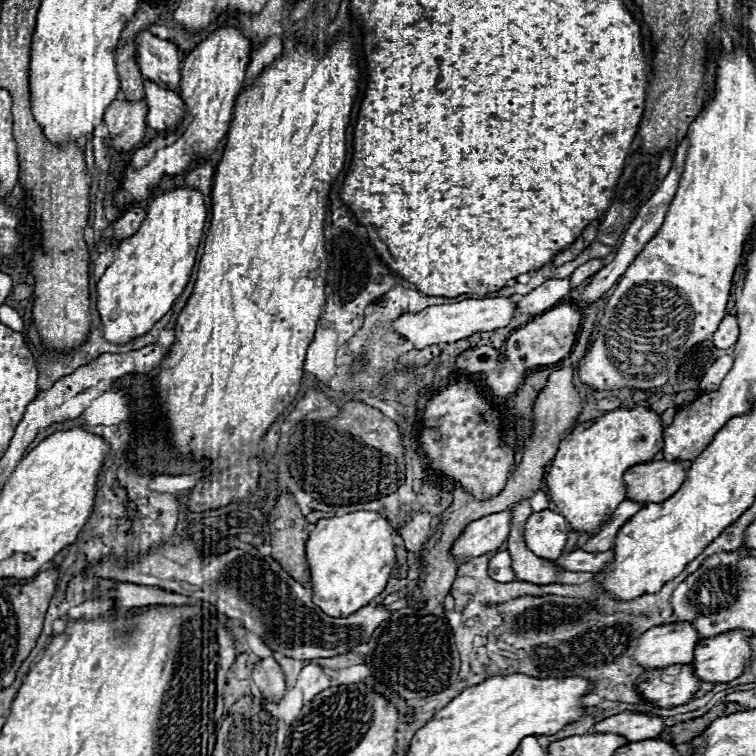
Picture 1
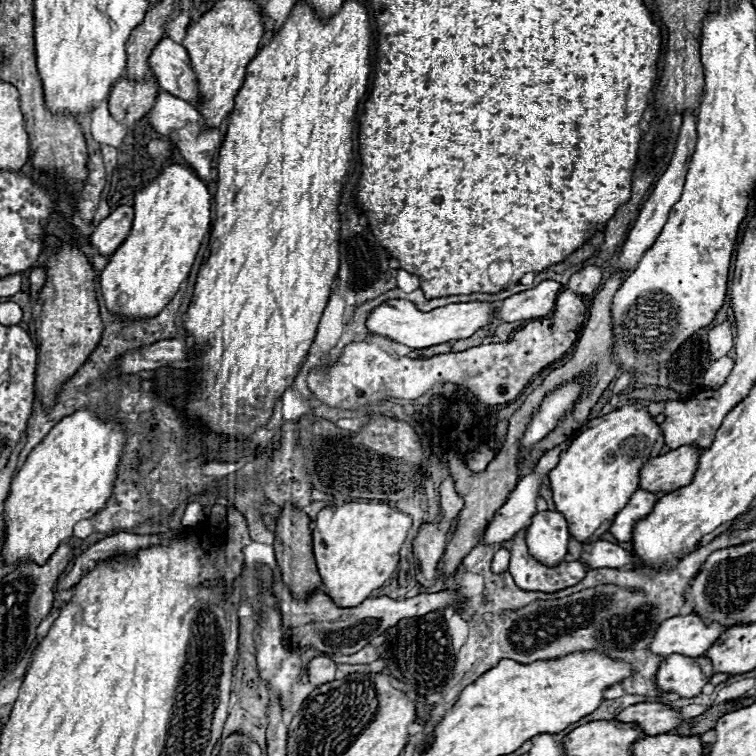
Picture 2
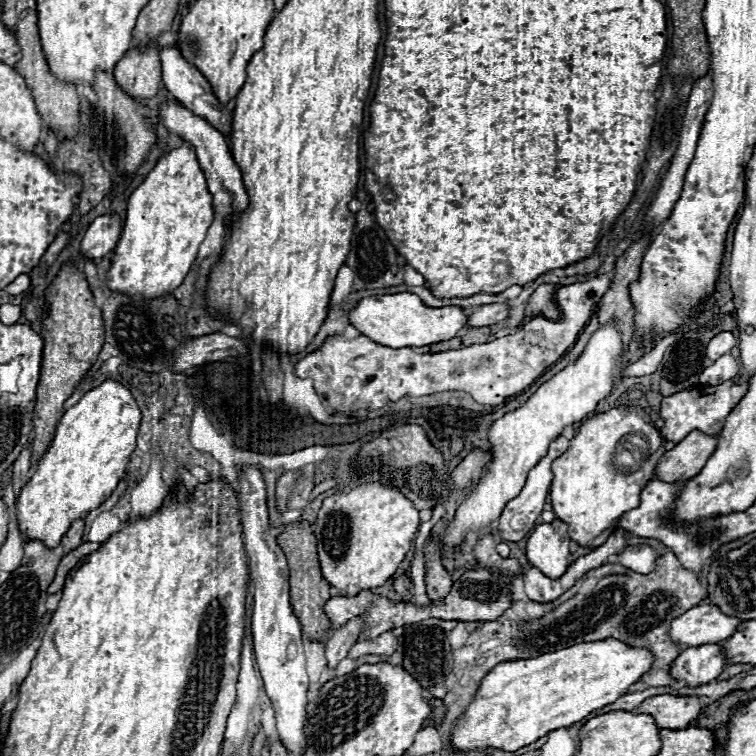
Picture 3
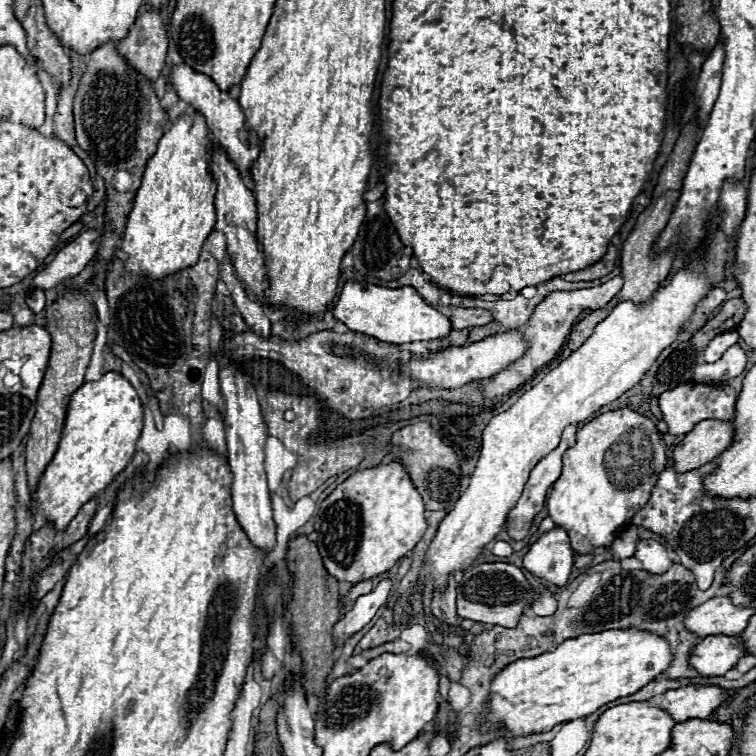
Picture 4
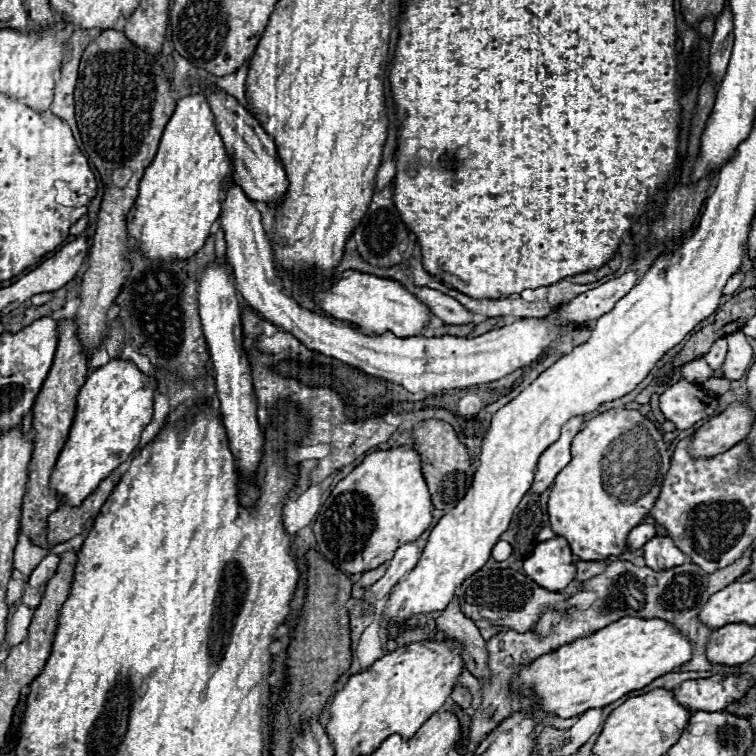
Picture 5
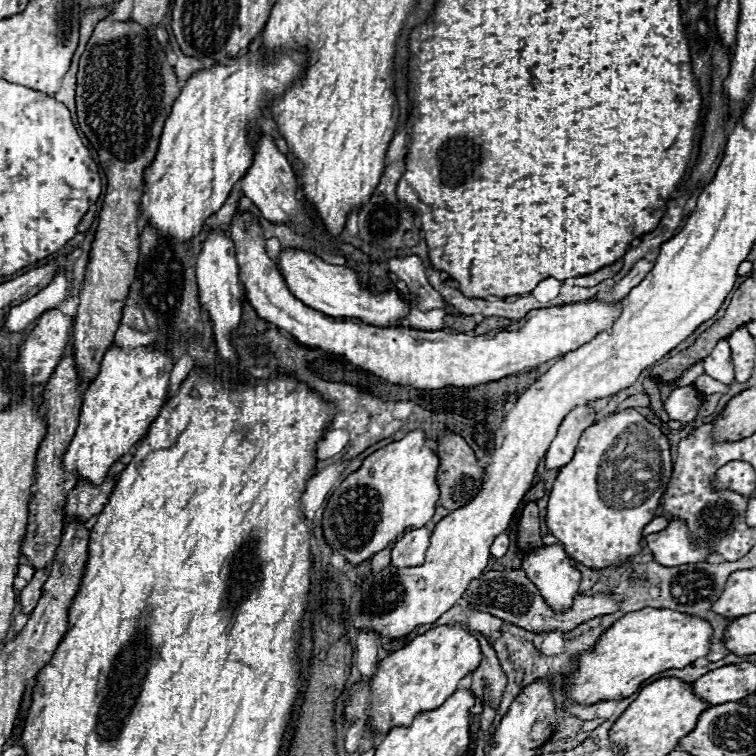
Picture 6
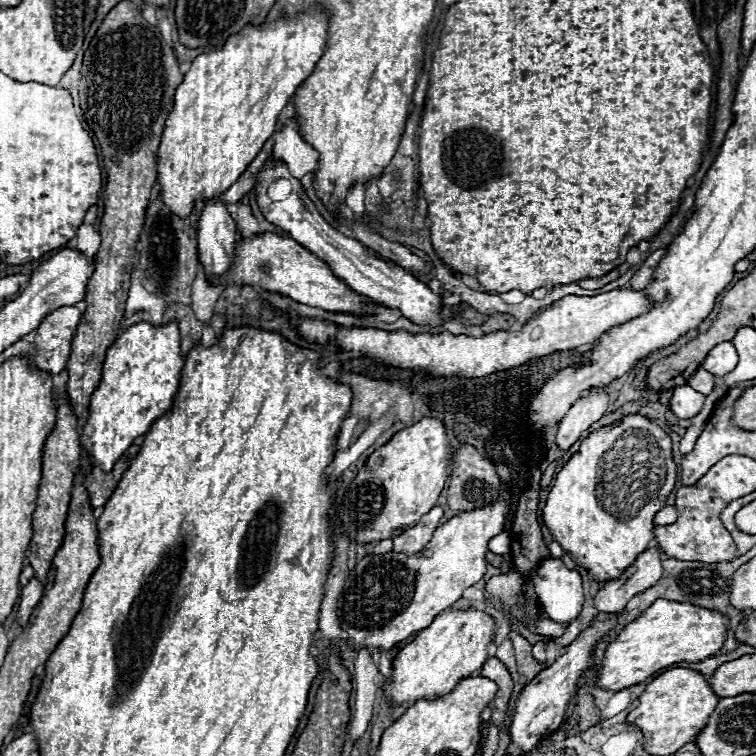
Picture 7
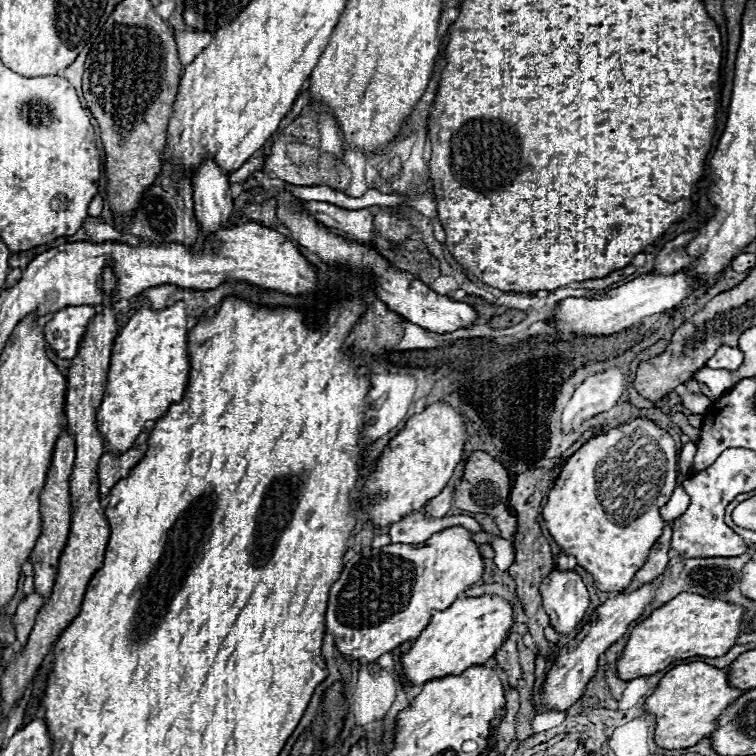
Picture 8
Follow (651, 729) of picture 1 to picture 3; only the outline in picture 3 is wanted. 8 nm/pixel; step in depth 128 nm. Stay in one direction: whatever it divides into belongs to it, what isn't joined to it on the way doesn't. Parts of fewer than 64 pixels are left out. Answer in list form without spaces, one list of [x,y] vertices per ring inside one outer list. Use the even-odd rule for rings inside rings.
[[[662,694],[662,696],[646,698],[634,712],[654,716],[658,728],[682,730],[700,716],[702,704],[700,704],[700,698]]]

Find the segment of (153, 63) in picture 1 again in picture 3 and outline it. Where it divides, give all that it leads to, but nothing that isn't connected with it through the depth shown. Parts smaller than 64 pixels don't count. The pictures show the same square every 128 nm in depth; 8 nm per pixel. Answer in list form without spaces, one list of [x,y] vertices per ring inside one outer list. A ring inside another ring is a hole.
[[[162,46],[160,48],[160,62],[162,62],[162,82],[168,88],[168,92],[180,102],[184,104],[188,110],[192,110],[194,114],[206,118],[214,128],[222,130],[226,136],[230,134],[232,128],[232,116],[228,116],[228,124],[220,122],[220,116],[224,112],[224,108],[220,106],[220,102],[216,100],[216,96],[212,94],[212,86],[208,84],[208,80],[180,54],[180,50],[176,46]]]

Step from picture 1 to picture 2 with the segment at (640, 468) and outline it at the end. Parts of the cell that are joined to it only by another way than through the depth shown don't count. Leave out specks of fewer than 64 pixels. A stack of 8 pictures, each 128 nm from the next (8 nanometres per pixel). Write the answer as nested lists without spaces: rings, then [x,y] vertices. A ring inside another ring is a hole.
[[[682,446],[668,454],[650,458],[640,470],[640,488],[652,494],[668,494],[692,482],[702,450]]]

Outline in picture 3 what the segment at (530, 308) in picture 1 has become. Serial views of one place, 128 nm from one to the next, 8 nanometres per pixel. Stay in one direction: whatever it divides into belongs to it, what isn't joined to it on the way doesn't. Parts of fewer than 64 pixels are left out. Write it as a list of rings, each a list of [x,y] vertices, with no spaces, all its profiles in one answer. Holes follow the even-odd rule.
[[[542,284],[536,288],[536,292],[530,296],[528,304],[526,304],[526,310],[524,310],[524,316],[526,318],[534,318],[534,316],[544,316],[544,318],[552,318],[556,320],[560,314],[558,314],[558,308],[552,300],[556,292],[556,286],[554,284]],[[488,304],[488,306],[482,306],[480,310],[476,310],[474,314],[470,314],[470,322],[468,326],[490,326],[490,324],[498,324],[502,322],[506,316],[508,316],[510,308],[508,304]]]

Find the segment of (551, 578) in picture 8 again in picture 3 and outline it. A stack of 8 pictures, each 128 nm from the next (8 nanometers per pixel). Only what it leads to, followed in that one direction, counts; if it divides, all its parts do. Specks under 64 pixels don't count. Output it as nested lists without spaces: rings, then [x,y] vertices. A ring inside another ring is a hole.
[[[554,518],[548,524],[534,526],[528,538],[528,562],[548,578],[560,578],[570,566],[570,536],[566,530],[568,526],[560,518]]]

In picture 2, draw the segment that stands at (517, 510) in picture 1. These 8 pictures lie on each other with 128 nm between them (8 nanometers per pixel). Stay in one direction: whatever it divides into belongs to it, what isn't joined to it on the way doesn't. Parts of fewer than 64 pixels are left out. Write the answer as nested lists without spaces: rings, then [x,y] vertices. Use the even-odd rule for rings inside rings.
[[[520,530],[510,546],[510,574],[518,588],[528,592],[558,592],[578,584],[586,576],[588,568],[580,560],[560,562],[554,568],[540,564],[528,554],[524,536],[526,530]]]

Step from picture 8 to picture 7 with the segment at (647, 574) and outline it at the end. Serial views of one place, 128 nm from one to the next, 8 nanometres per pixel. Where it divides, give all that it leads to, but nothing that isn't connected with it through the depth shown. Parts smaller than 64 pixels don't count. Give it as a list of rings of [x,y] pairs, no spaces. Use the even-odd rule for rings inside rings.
[[[652,546],[646,552],[642,552],[618,580],[606,582],[592,596],[592,602],[598,608],[598,612],[622,612],[630,598],[634,598],[642,590],[652,588],[652,584],[656,584],[660,576],[660,550],[658,546]]]

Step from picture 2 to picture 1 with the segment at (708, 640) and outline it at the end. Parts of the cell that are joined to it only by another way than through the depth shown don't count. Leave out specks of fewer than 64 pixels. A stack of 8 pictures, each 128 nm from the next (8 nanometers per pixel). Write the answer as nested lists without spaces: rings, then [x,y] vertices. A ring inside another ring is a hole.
[[[688,622],[654,626],[640,636],[634,660],[648,670],[668,668],[672,664],[690,664],[698,642],[700,634]]]

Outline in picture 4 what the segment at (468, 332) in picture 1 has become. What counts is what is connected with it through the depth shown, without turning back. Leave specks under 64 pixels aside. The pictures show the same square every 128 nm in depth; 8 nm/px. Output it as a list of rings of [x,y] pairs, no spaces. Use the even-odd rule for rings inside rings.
[[[348,280],[334,308],[334,316],[340,322],[344,322],[352,332],[378,338],[388,344],[410,344],[410,342],[434,340],[450,334],[452,330],[452,320],[442,312],[434,310],[430,304],[426,304],[412,286],[384,288],[374,284],[356,284],[354,280]]]

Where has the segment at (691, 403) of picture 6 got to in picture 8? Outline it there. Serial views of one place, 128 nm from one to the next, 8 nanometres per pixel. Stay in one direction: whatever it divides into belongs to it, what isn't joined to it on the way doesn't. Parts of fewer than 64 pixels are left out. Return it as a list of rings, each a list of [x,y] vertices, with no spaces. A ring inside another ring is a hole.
[[[680,384],[676,388],[676,394],[680,396],[680,402],[682,402],[682,408],[690,414],[706,414],[706,410],[712,406],[712,402],[704,396],[704,394],[692,394],[686,390],[684,384]]]

